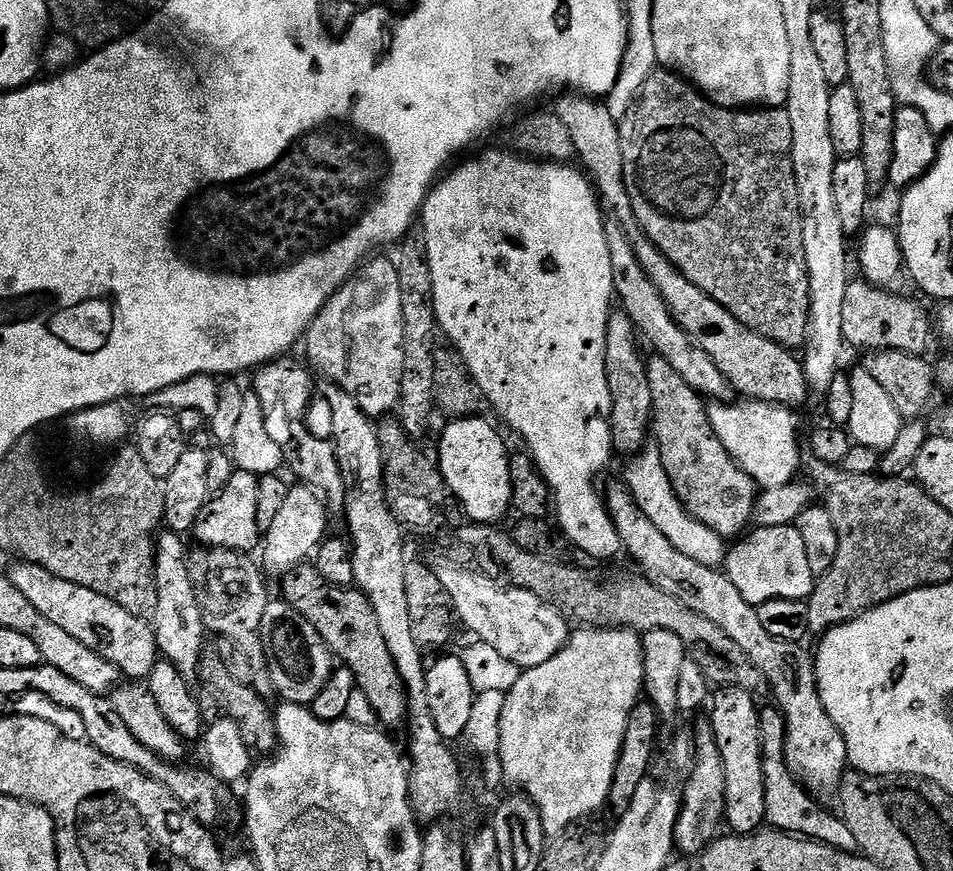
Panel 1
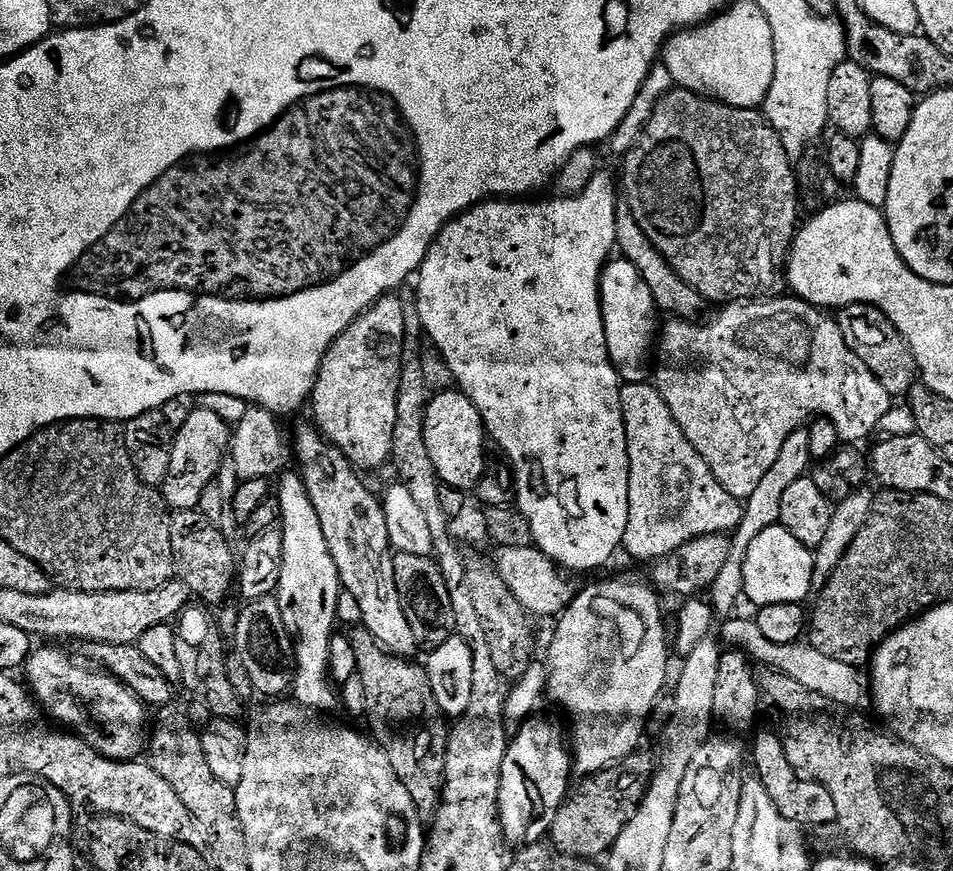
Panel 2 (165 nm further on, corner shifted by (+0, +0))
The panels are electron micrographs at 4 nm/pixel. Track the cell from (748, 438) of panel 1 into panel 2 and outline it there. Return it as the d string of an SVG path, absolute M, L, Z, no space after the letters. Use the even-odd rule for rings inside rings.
M748 302L741 303L739 306L721 307L717 311L720 313L713 320L706 321L704 325L696 324L700 322L693 322L688 318L672 318L667 321L669 324L665 328L663 325L658 336L658 363L654 368L656 388L662 394L666 406L670 406L678 426L682 426L682 434L686 434L690 446L694 446L694 450L698 450L698 454L704 459L706 466L710 466L714 478L718 478L720 485L734 499L741 502L746 501L754 494L754 490L758 490L758 484L774 466L774 462L779 458L782 446L785 445L790 434L805 427L813 418L820 417L834 422L841 441L864 440L872 431L875 433L879 429L882 418L894 407L894 398L886 390L886 386L882 386L882 382L878 382L878 378L874 378L874 374L864 365L862 358L858 358L852 353L852 347L848 345L848 339L842 334L839 323L833 317L831 320L828 317L831 315L827 311L814 308L807 302L792 303L796 304L788 304L785 308L764 308L753 320L753 305Z

